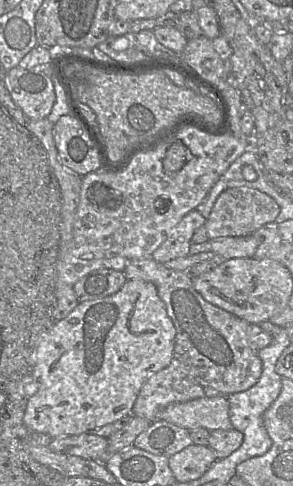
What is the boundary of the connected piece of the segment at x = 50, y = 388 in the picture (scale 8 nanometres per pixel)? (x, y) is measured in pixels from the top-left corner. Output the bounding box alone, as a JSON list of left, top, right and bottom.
[26,280,176,439]

